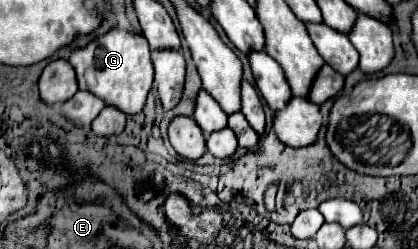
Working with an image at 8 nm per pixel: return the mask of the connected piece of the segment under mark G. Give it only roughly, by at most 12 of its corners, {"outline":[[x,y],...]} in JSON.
{"outline":[[111,29],[73,59],[81,91],[137,115],[153,83],[147,39]]}

